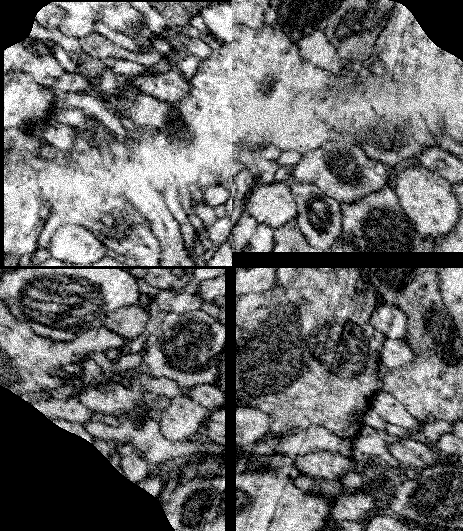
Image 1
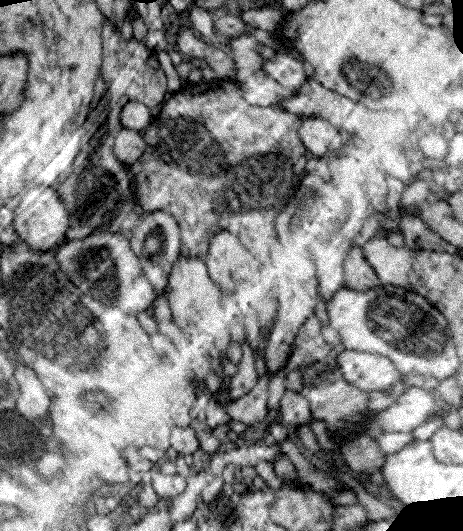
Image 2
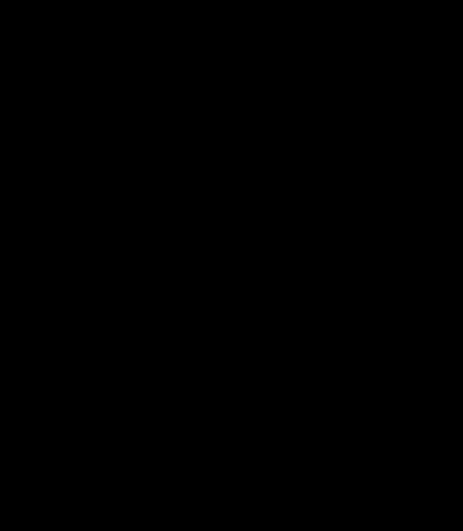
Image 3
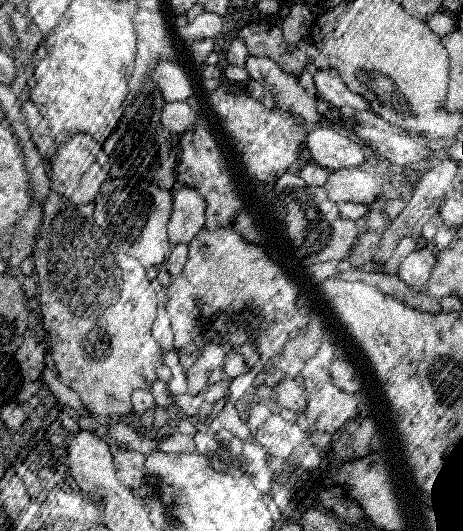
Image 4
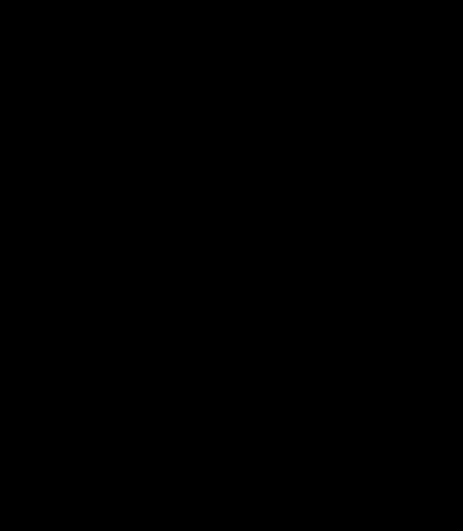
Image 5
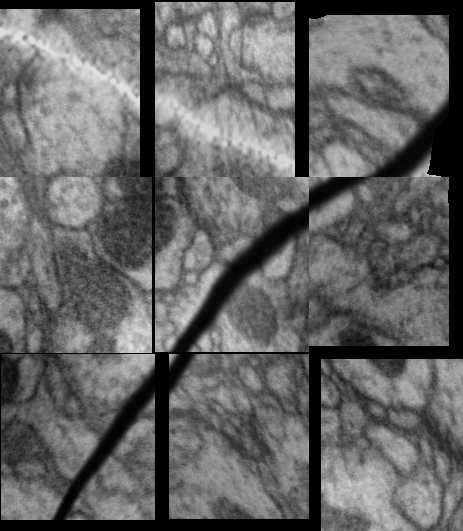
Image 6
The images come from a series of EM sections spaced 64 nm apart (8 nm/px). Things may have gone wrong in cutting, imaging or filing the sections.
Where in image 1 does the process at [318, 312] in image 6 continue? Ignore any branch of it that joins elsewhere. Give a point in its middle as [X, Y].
[128, 321]

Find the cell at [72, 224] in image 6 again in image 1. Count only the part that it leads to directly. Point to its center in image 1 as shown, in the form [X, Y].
[428, 203]

